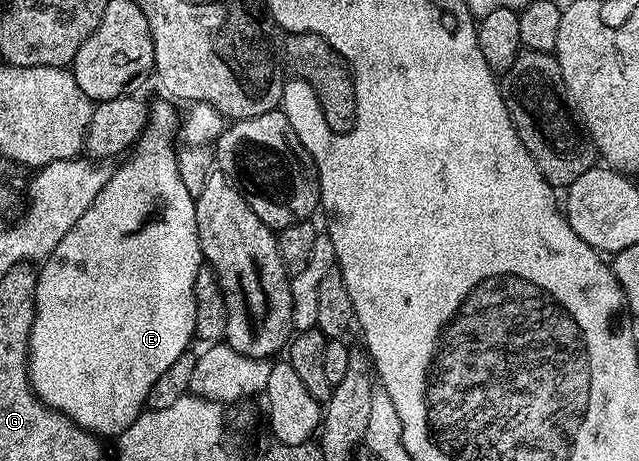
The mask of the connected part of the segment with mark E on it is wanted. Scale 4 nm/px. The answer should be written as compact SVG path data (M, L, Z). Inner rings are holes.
M173 103L158 104L149 109L145 136L139 139L132 151L125 157L119 168L115 167L110 174L110 181L96 194L96 202L84 210L80 222L60 238L60 246L52 250L52 254L41 261L37 269L38 281L36 282L36 298L34 299L34 321L30 330L30 355L28 357L28 371L30 373L30 385L34 392L40 397L49 408L55 408L58 412L63 412L71 420L75 420L81 428L87 432L93 432L99 438L117 438L125 428L132 426L132 422L146 408L148 390L176 362L176 358L183 356L191 347L190 340L195 339L194 327L196 326L196 274L203 264L202 247L198 241L198 231L196 230L196 199L192 194L188 194L188 189L180 179L180 170L176 170L175 141L172 133L179 127L180 112Z

